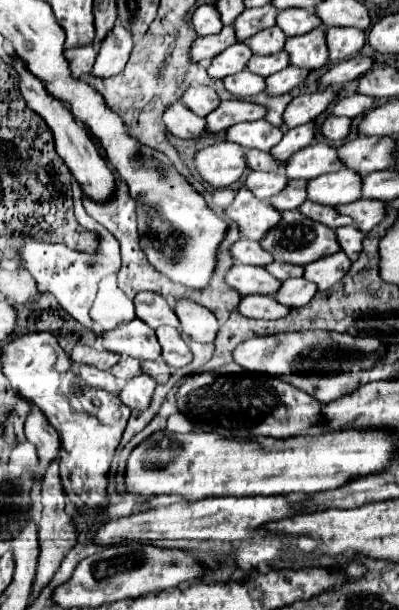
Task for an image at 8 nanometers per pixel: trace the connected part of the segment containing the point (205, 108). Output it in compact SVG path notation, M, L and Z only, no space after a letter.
M193 86L193 88L189 88L183 94L181 102L185 106L189 106L197 116L207 116L221 104L217 92L211 90L209 86Z

